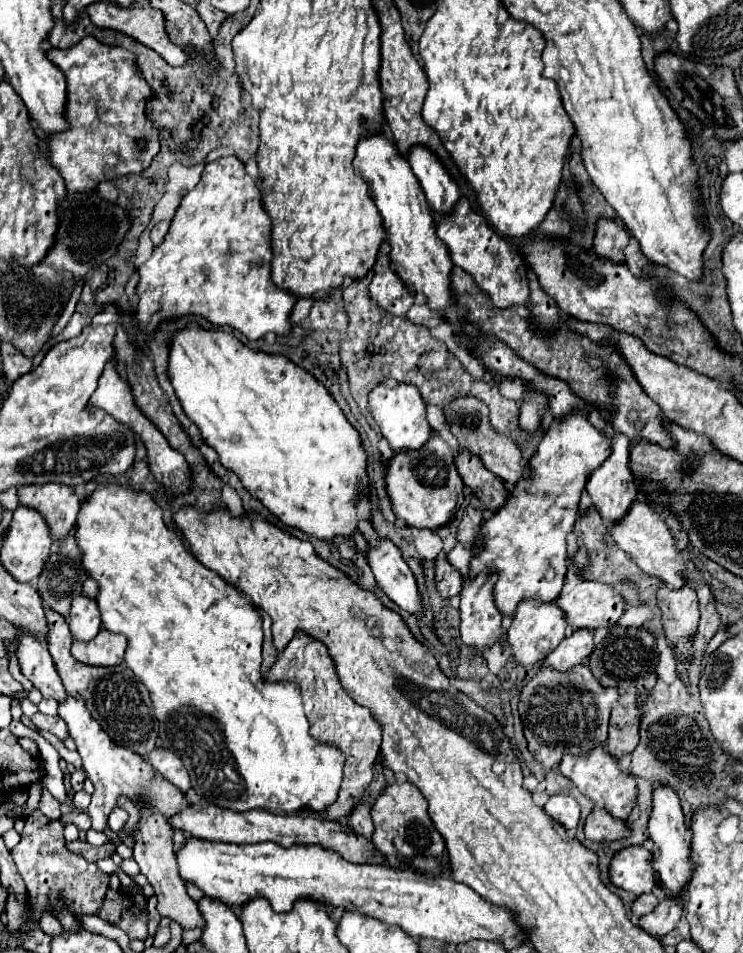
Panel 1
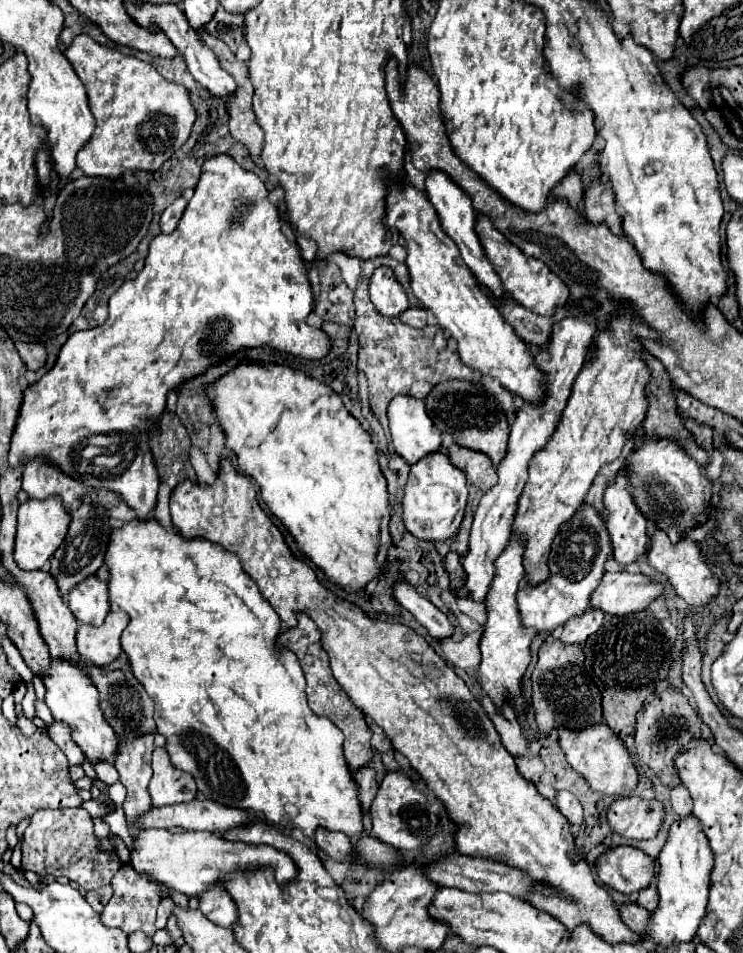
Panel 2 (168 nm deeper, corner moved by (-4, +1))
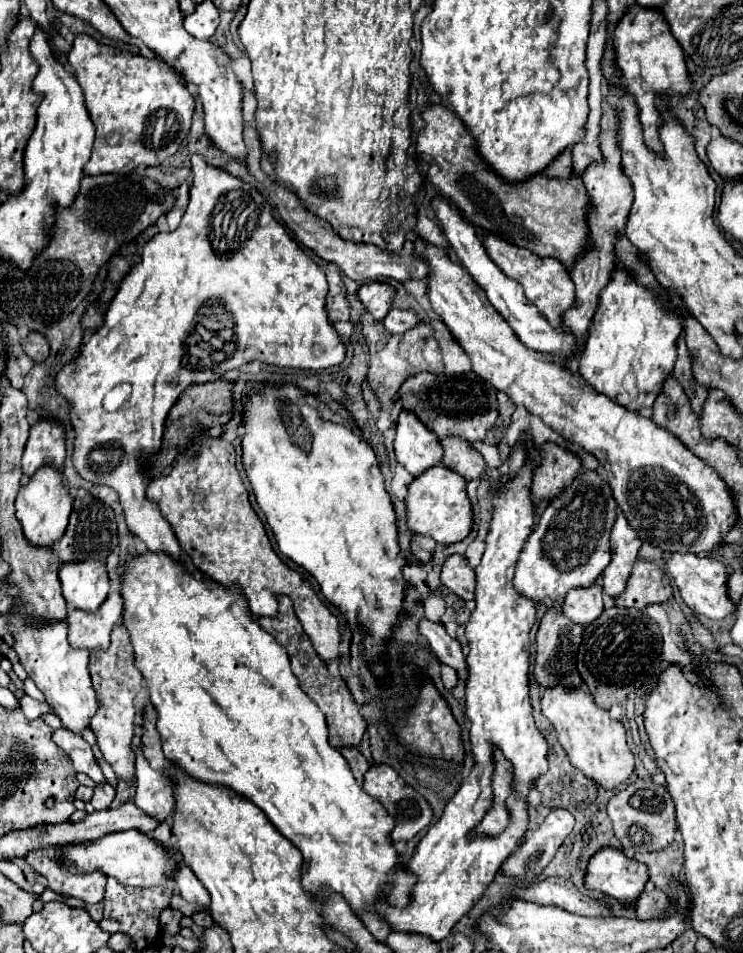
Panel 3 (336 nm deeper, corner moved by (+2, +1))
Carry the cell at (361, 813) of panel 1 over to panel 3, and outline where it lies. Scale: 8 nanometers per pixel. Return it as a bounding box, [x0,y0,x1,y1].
[340,747,370,781]

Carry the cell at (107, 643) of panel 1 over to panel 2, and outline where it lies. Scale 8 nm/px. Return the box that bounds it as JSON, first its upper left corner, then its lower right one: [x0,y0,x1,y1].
[76,611,128,667]

